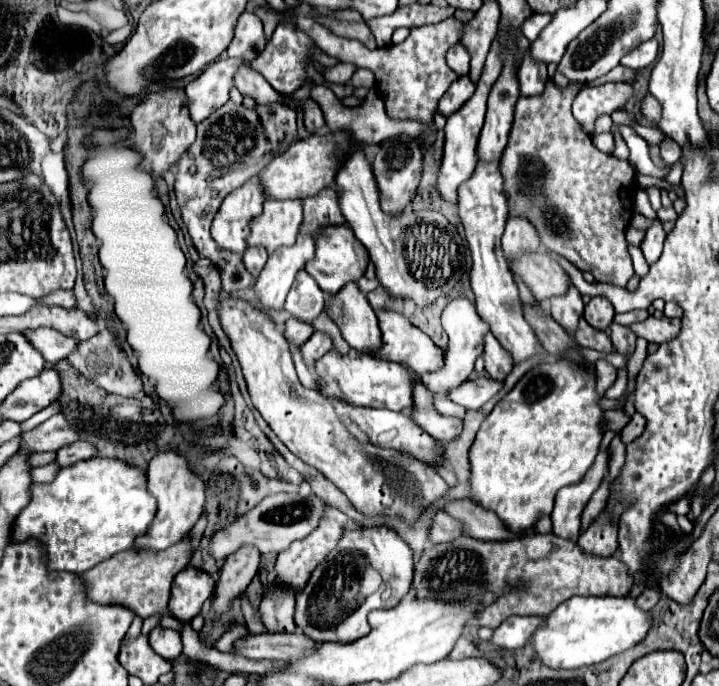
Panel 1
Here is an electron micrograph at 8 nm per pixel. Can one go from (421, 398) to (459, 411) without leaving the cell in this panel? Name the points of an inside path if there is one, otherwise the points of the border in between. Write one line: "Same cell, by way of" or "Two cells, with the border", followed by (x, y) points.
Two cells, with the border (433, 394), (434, 406), (442, 416), (458, 418), (459, 420), (463, 421)

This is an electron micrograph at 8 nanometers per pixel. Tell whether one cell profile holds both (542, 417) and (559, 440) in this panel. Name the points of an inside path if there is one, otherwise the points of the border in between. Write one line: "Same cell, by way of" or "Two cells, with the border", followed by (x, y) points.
Same cell, by way of (555, 425)

